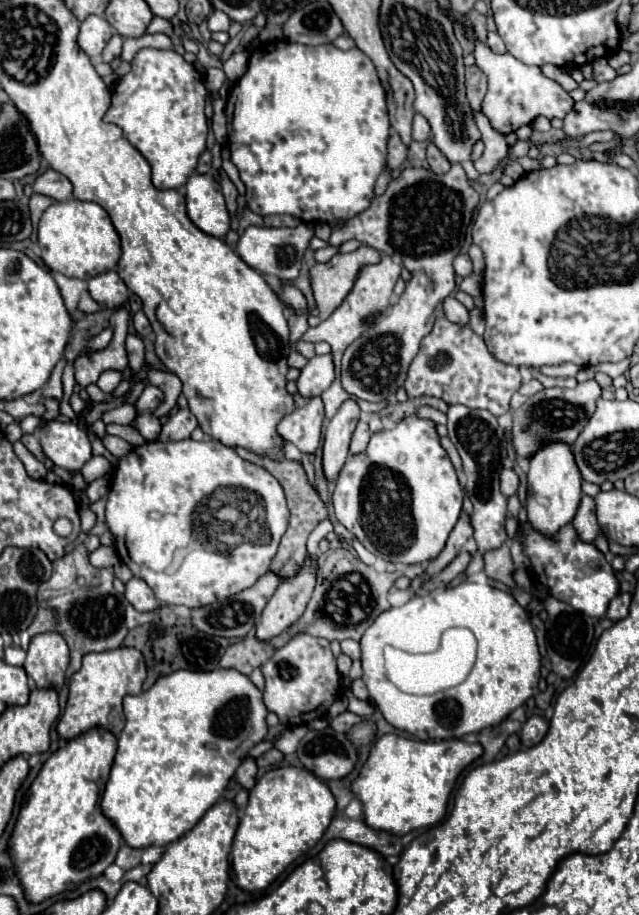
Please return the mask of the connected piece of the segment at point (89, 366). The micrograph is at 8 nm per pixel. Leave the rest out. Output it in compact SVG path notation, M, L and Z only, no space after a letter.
M123 307L119 308L119 317L122 317L122 327L115 331L114 338L110 344L102 350L90 352L90 354L80 354L74 360L74 374L76 382L80 386L94 384L104 370L124 370L128 366L126 358L125 340L128 336L128 326L130 313Z

